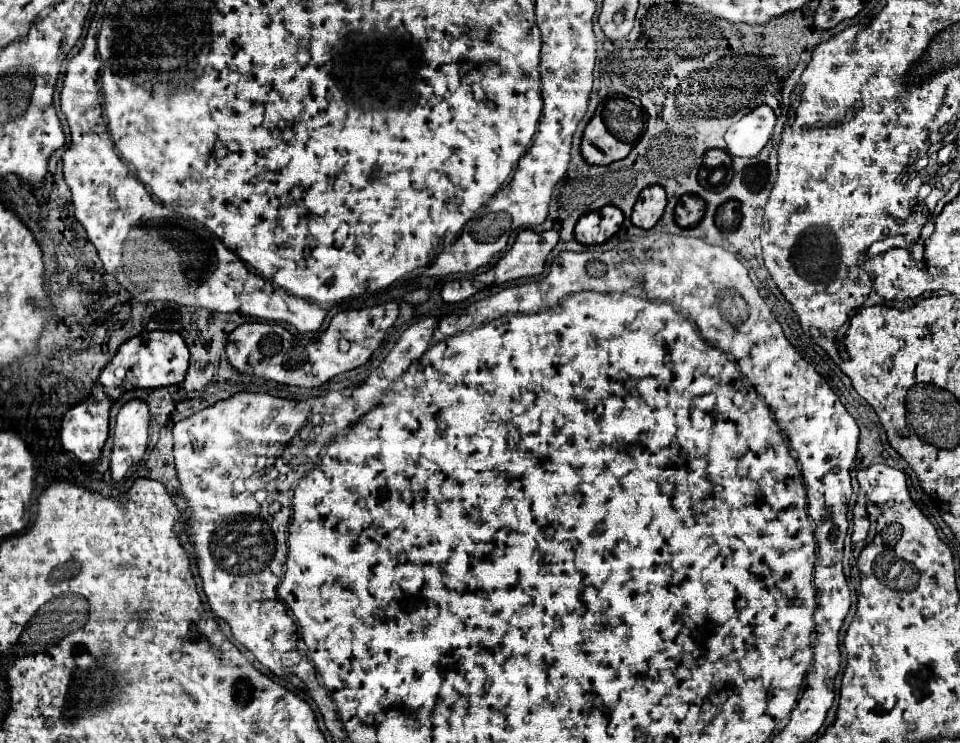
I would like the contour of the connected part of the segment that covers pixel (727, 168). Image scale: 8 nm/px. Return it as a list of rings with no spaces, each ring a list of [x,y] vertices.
[[[707,150],[699,178],[707,190],[723,190],[733,178],[731,156],[725,150]]]

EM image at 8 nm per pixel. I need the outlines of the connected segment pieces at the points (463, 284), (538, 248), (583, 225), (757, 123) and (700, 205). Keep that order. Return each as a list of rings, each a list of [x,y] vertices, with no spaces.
[[[451,280],[441,288],[441,298],[445,304],[455,304],[463,302],[469,296],[473,296],[477,290],[473,288],[471,280]]]
[[[521,230],[511,250],[507,250],[503,258],[485,274],[481,274],[477,280],[483,282],[485,286],[501,286],[509,280],[539,276],[543,272],[547,254],[553,250],[557,240],[559,234],[555,230],[541,234],[533,230]]]
[[[605,206],[599,212],[585,214],[575,226],[575,238],[581,244],[603,244],[619,232],[623,224],[623,212],[615,206]]]
[[[765,104],[757,106],[725,132],[727,152],[739,158],[757,156],[769,142],[773,126],[775,126],[773,110]]]
[[[685,194],[675,208],[677,224],[683,228],[697,226],[701,222],[703,214],[705,214],[705,200],[695,194]]]

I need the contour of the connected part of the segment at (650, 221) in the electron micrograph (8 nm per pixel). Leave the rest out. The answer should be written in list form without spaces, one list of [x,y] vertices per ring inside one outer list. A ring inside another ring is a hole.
[[[657,184],[647,186],[641,192],[641,196],[639,196],[639,200],[637,200],[635,208],[633,208],[631,220],[633,220],[635,226],[639,226],[643,230],[651,230],[661,220],[661,216],[665,212],[665,206],[667,206],[665,190],[661,186],[657,186]]]

